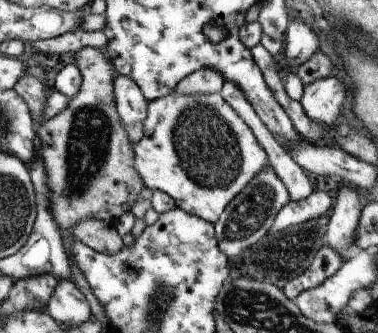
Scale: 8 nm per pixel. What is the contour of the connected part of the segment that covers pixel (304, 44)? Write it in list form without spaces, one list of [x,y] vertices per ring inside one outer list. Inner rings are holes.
[[[302,20],[289,21],[285,39],[286,56],[291,66],[288,71],[296,73],[297,66],[306,62],[316,52],[318,40],[316,34]]]

